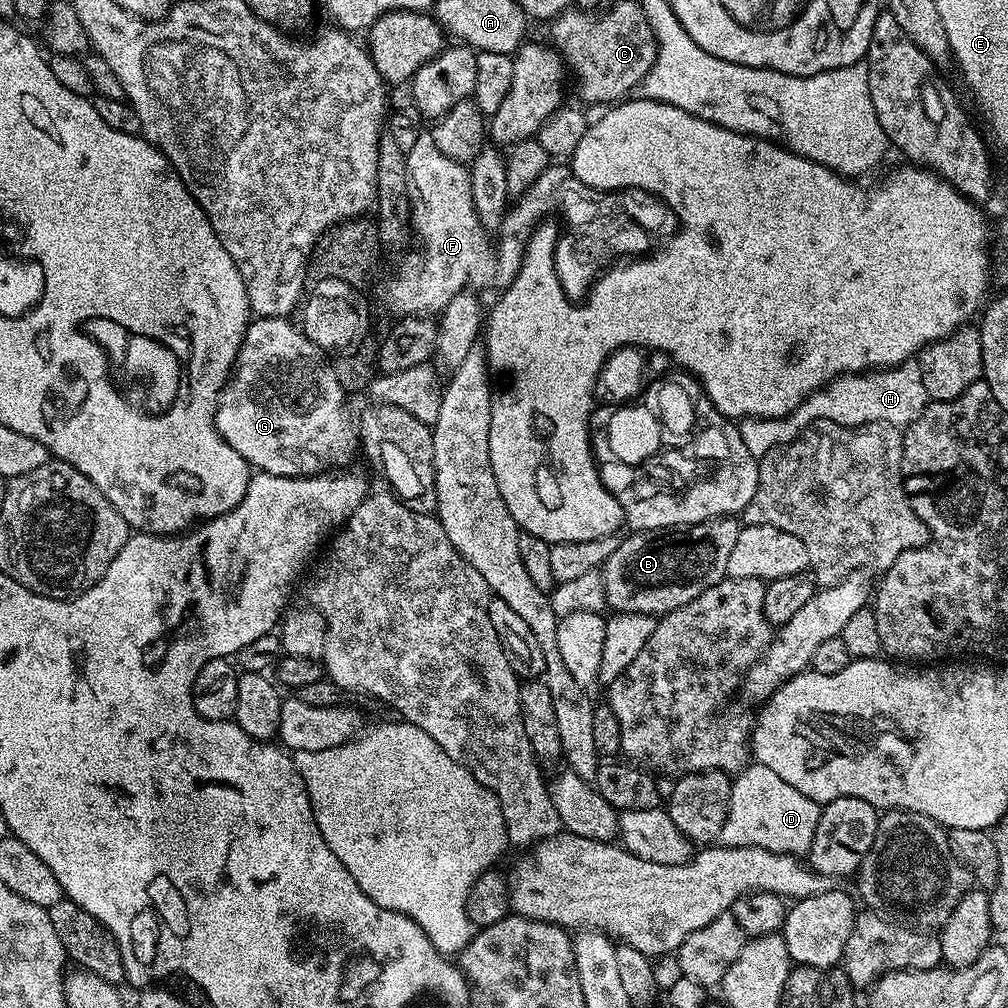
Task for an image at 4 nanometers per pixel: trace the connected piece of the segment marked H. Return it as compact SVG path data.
M915 359L906 360L903 364L887 370L869 370L859 374L845 374L831 380L822 388L817 388L811 396L801 400L797 408L789 416L779 416L773 420L761 420L759 418L745 418L739 421L738 427L742 434L742 442L746 442L746 450L754 457L761 457L775 448L781 448L784 444L794 442L800 433L805 432L808 427L818 420L829 420L838 422L847 428L857 428L870 422L886 422L890 426L901 430L908 427L922 414L922 410L930 403L926 394L926 386L922 382L922 370Z

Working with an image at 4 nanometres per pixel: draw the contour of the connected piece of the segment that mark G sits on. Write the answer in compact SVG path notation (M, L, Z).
M265 316L263 318L253 319L249 324L246 334L242 338L242 346L238 350L236 366L232 369L231 376L228 377L228 383L224 386L224 391L220 393L220 403L216 406L216 433L223 438L230 447L238 450L242 458L253 469L269 472L275 476L319 476L327 474L333 470L344 470L349 467L348 464L358 456L358 428L354 423L354 416L348 413L348 404L344 387L338 382L335 367L331 363L324 361L325 353L317 348L304 336L303 331L294 323L284 318L275 316Z

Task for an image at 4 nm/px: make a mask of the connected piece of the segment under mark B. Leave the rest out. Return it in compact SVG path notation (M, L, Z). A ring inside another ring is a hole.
M732 516L714 517L712 520L698 522L688 527L681 527L679 530L668 530L661 534L657 532L635 532L628 534L620 540L618 550L614 550L614 554L610 554L610 558L605 562L602 569L604 578L604 598L607 607L613 613L618 612L641 612L647 616L661 617L665 612L672 612L678 606L686 606L686 602L690 602L694 598L698 598L698 594L702 594L702 590L710 590L710 586L714 586L718 581L728 576L728 563L730 562L730 553L734 551L734 542L738 542L738 534L742 527L739 519Z

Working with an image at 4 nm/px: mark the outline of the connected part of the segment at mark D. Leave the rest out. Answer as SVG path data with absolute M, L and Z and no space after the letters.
M758 763L747 765L733 779L727 818L719 843L730 848L762 848L788 855L805 855L817 830L821 805L783 781L774 770Z

